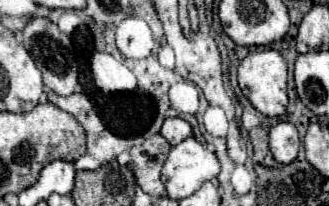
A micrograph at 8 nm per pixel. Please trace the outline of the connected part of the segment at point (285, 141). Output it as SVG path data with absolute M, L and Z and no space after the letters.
M282 121L270 129L270 151L278 163L288 165L290 161L294 161L298 149L300 149L300 139L292 123Z

